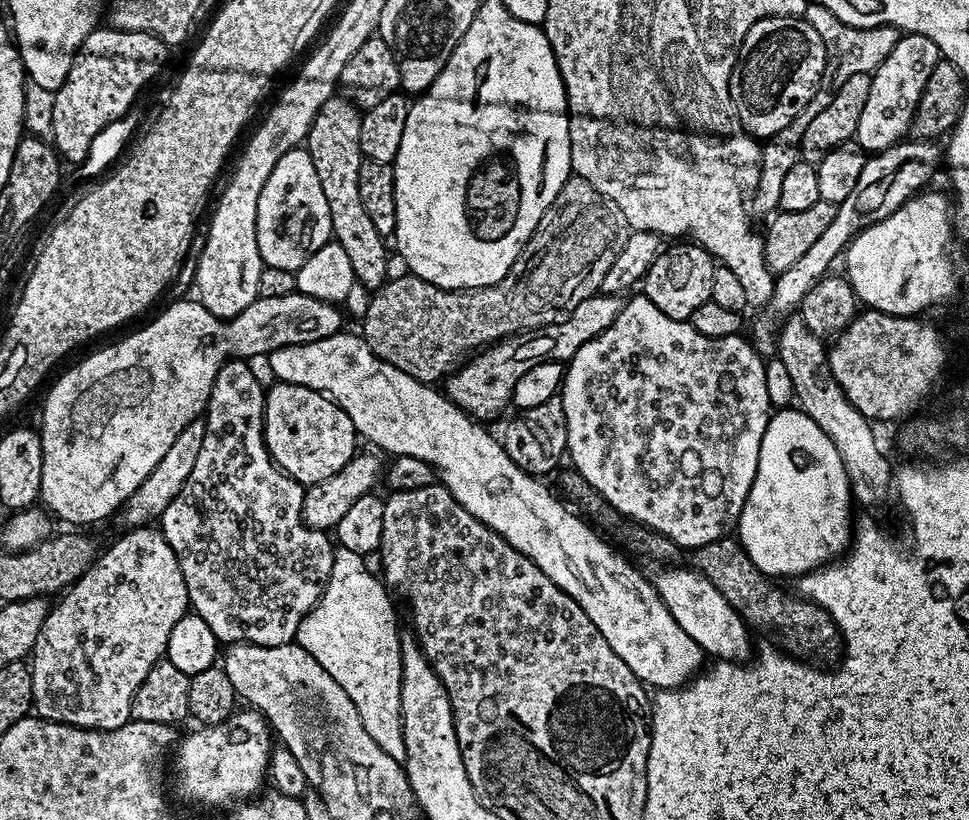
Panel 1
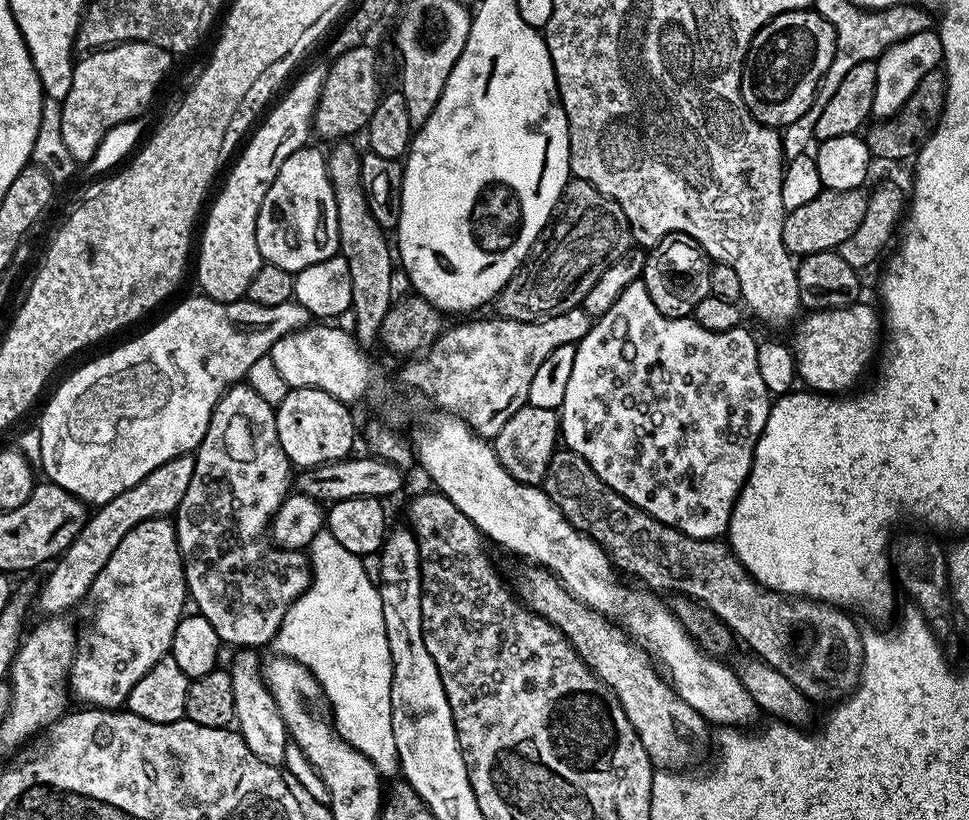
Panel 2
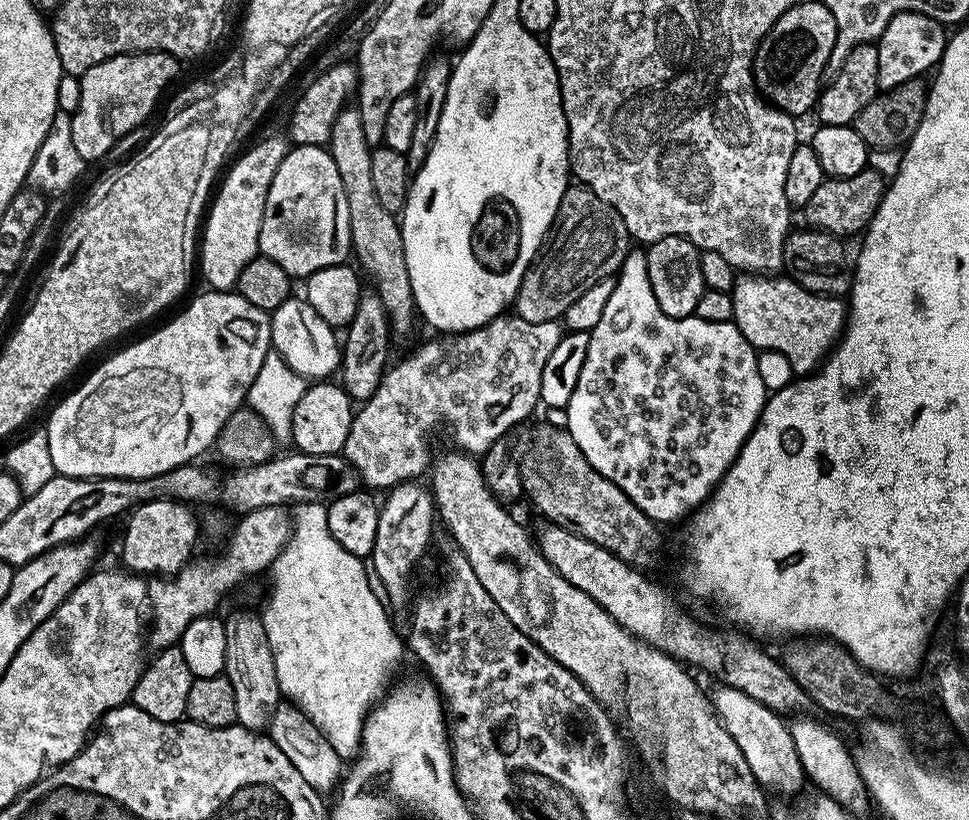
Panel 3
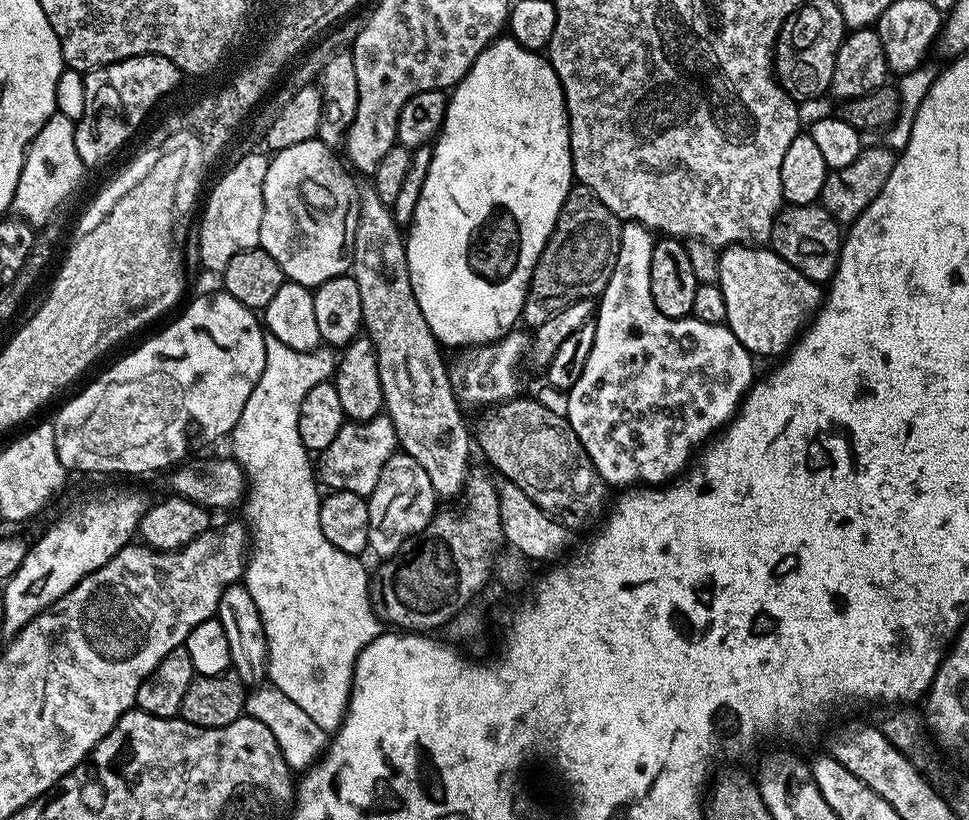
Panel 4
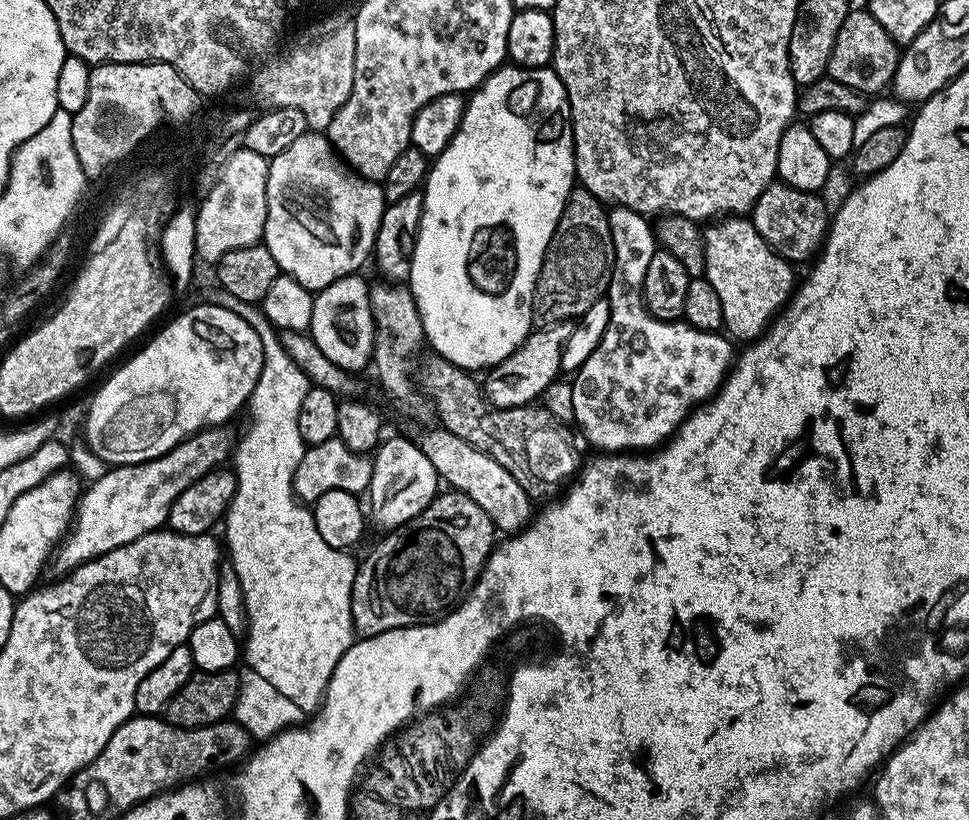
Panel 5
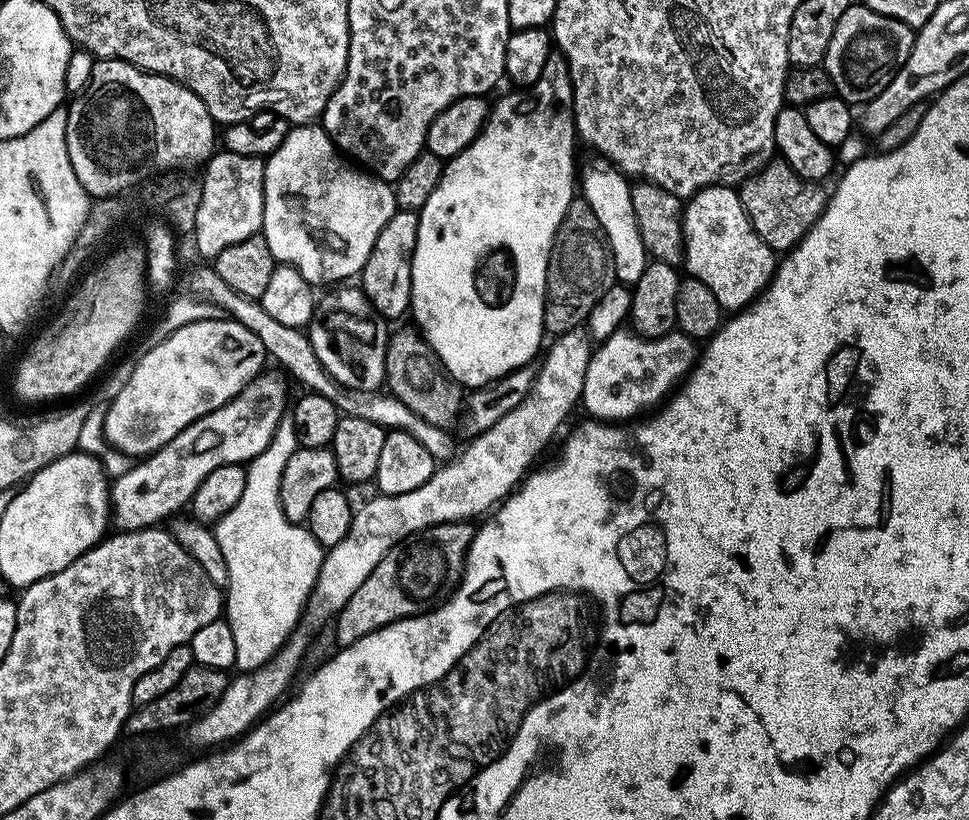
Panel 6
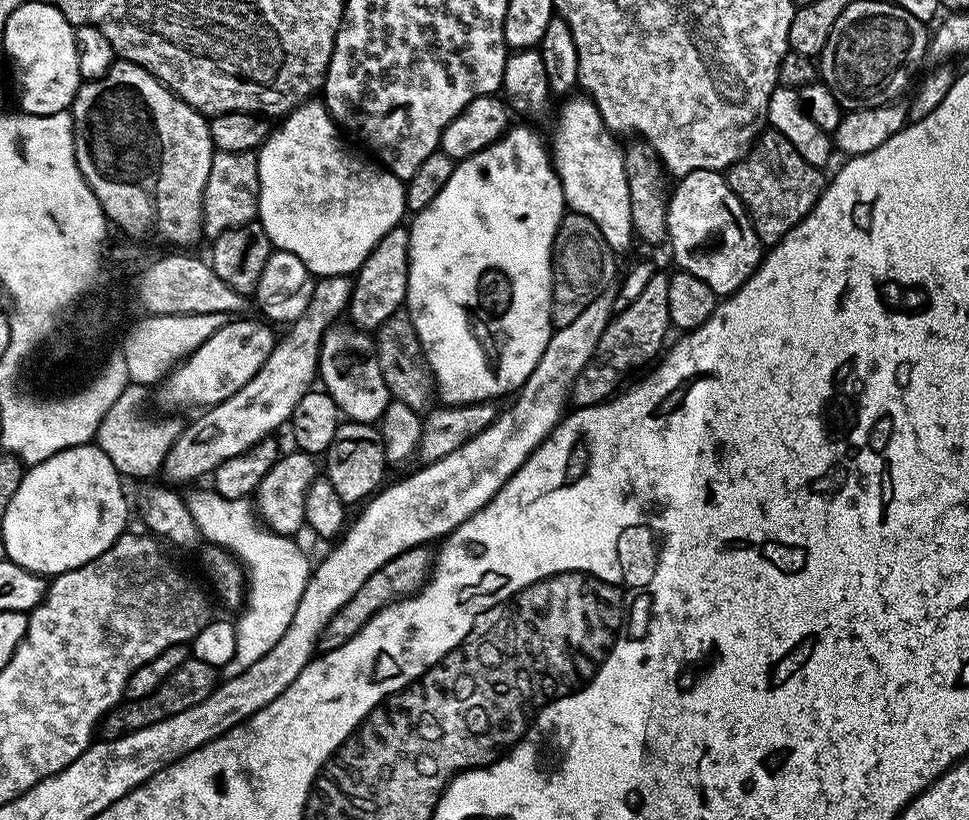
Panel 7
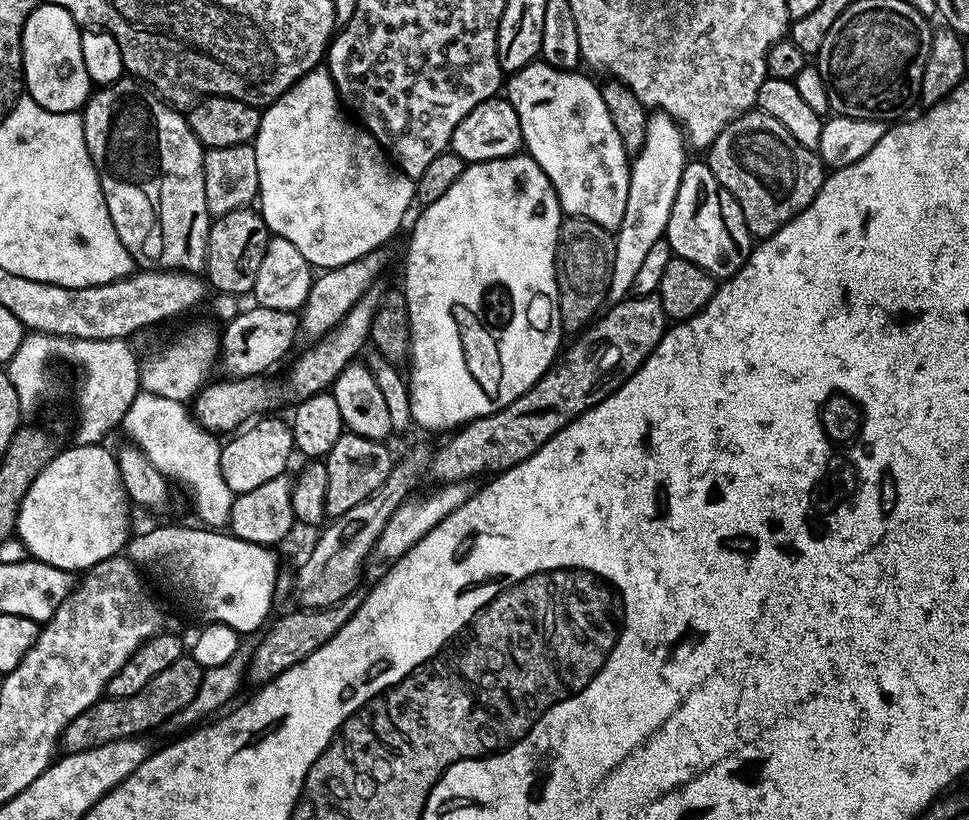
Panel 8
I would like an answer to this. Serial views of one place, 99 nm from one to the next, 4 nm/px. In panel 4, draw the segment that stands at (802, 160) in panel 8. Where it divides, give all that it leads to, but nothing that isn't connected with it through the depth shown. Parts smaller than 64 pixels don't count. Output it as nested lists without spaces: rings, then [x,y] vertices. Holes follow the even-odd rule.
[[[819,203],[788,204],[776,213],[776,221],[772,227],[770,247],[778,253],[794,270],[798,270],[815,284],[824,286],[831,281],[840,261],[840,245],[842,228],[836,219]]]

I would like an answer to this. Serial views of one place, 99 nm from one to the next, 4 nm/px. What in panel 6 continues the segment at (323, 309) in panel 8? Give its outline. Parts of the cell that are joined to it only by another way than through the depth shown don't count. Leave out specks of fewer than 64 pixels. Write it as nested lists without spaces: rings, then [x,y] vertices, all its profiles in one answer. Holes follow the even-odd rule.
[[[267,372],[254,377],[233,400],[198,418],[186,426],[186,430],[166,442],[166,446],[133,463],[111,481],[110,520],[119,531],[133,532],[139,528],[150,528],[164,522],[160,520],[167,521],[175,517],[183,509],[180,507],[183,504],[185,507],[191,501],[210,470],[218,470],[218,466],[223,464],[247,465],[249,460],[270,446],[274,430],[278,430],[280,421],[285,419],[290,399],[288,388],[284,385],[285,377]]]

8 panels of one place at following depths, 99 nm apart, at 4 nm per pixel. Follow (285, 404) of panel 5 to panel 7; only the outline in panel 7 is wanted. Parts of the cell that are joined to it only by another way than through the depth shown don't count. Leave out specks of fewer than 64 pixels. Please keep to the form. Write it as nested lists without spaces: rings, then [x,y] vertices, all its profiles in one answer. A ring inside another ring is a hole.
[[[208,490],[201,496],[189,495],[187,501],[201,537],[235,556],[246,569],[246,607],[239,613],[240,620],[235,621],[234,658],[230,658],[222,669],[225,677],[237,676],[242,674],[242,670],[254,666],[254,662],[258,662],[258,658],[262,658],[262,654],[266,654],[266,650],[286,634],[286,626],[290,626],[290,618],[294,618],[294,610],[314,568],[311,563],[308,565],[307,554],[295,544],[297,541],[293,537],[279,536],[262,526],[247,499],[227,500],[215,490]]]

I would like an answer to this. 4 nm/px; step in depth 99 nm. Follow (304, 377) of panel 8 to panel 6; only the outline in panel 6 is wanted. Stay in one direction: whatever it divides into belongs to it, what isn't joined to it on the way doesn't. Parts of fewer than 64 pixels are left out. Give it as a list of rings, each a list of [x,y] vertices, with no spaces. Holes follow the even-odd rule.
[[[397,210],[382,226],[382,234],[374,238],[374,250],[366,258],[364,269],[358,274],[359,287],[364,289],[368,300],[377,312],[389,321],[396,320],[412,307],[412,259],[418,242],[419,212],[402,212]]]

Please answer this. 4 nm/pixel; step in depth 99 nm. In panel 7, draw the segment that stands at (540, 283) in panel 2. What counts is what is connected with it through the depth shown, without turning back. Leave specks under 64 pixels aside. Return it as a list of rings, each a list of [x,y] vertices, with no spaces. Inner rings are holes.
[[[571,210],[565,211],[563,218],[560,219],[560,225],[552,243],[553,329],[570,326],[570,322],[574,322],[574,318],[578,318],[578,314],[582,314],[582,310],[586,310],[586,306],[590,306],[590,302],[594,302],[594,298],[598,298],[603,292],[609,291],[610,285],[608,283],[612,279],[614,279],[613,281],[617,279],[616,260],[618,260],[617,253],[612,251],[602,234],[602,230],[598,230],[598,226],[594,226],[594,222],[590,222],[590,218]]]

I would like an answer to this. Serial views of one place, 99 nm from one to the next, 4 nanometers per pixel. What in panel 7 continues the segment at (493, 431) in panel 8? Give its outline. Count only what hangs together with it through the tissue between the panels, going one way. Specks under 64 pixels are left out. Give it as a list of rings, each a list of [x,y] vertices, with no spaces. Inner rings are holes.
[[[654,274],[650,282],[646,282],[646,290],[642,290],[635,302],[624,304],[613,315],[594,350],[593,360],[585,366],[582,374],[578,374],[574,382],[571,403],[576,408],[589,408],[605,403],[625,383],[623,380],[627,372],[632,372],[643,364],[651,365],[665,351],[664,339],[667,338],[668,332],[670,333],[671,323],[668,276]]]

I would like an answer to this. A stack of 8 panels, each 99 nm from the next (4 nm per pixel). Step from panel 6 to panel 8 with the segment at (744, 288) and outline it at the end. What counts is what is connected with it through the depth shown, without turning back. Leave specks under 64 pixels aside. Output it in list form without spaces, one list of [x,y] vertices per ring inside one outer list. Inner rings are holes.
[[[703,159],[695,160],[684,165],[682,182],[678,182],[678,194],[670,210],[666,239],[672,248],[673,256],[681,256],[686,258],[686,262],[694,262],[696,266],[702,266],[702,270],[715,276],[717,281],[723,282],[729,276],[736,275],[738,270],[742,270],[742,266],[748,261],[748,256],[754,247],[754,238],[749,234],[746,218],[738,202],[730,194],[730,190],[726,190],[718,182],[718,178],[714,178],[708,163]]]

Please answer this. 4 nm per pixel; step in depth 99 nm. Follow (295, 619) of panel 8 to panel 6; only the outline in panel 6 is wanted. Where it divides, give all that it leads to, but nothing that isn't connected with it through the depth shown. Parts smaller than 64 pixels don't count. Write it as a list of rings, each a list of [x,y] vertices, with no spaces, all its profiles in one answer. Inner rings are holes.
[[[448,520],[445,524],[435,524],[410,534],[392,547],[370,570],[370,578],[350,594],[346,606],[336,613],[336,640],[340,648],[374,634],[387,624],[398,622],[402,618],[420,616],[439,608],[460,584],[464,577],[464,560],[468,557],[468,547],[474,535],[471,523],[463,520]]]

